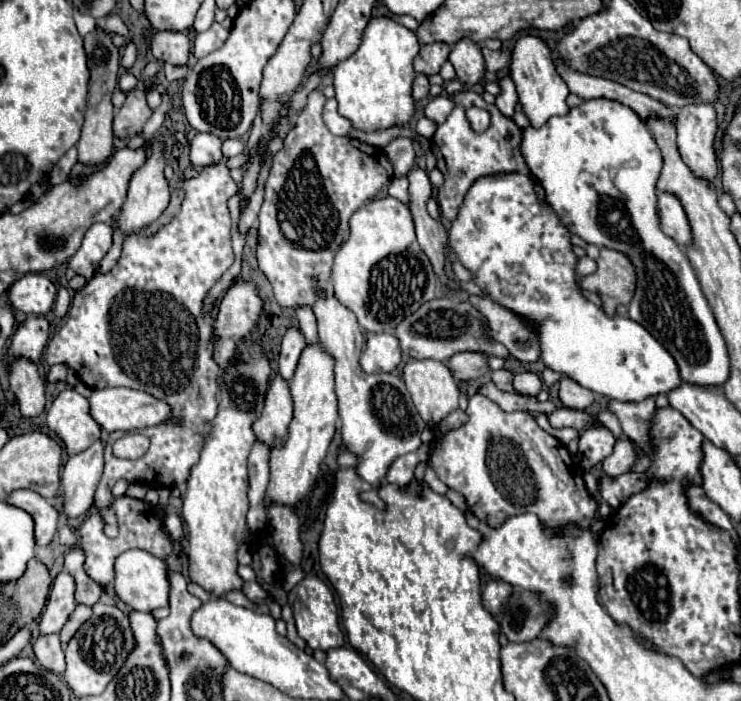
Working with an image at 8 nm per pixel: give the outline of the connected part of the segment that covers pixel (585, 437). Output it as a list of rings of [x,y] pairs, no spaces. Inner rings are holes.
[[[589,427],[579,435],[579,457],[581,469],[585,473],[591,471],[597,463],[601,463],[607,455],[611,455],[615,445],[615,437],[605,427]]]

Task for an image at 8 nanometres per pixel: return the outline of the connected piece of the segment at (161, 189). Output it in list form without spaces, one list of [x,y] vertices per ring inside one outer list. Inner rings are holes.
[[[155,141],[155,143],[151,143],[151,155],[133,173],[133,177],[129,181],[127,201],[123,203],[121,215],[119,215],[119,229],[123,231],[123,235],[135,233],[135,231],[151,225],[165,211],[165,207],[169,205],[169,183],[165,179],[163,167],[165,167],[165,147],[163,147],[163,143]]]

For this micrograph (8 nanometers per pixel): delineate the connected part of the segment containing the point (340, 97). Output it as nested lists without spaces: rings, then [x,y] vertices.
[[[377,15],[369,21],[363,41],[359,49],[347,57],[345,61],[339,61],[333,67],[333,85],[335,85],[335,99],[339,101],[339,113],[349,119],[357,129],[363,131],[375,131],[375,129],[385,129],[391,125],[401,125],[407,123],[413,115],[413,97],[411,97],[411,83],[415,79],[413,71],[413,59],[419,53],[419,41],[417,35],[407,29],[405,25],[393,21],[391,17]]]

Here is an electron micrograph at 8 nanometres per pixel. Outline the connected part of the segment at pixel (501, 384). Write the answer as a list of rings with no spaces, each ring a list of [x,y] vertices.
[[[499,369],[499,371],[491,371],[491,381],[501,389],[501,391],[513,391],[513,373],[507,369]]]

